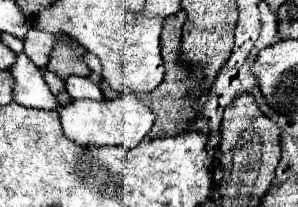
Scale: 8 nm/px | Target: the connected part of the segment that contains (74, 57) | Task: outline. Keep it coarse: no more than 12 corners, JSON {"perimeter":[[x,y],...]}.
{"perimeter":[[55,45],[47,69],[63,81],[87,77],[91,69],[81,61],[83,47]]}

